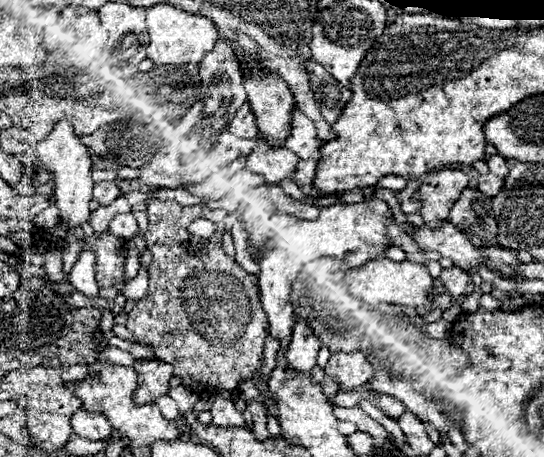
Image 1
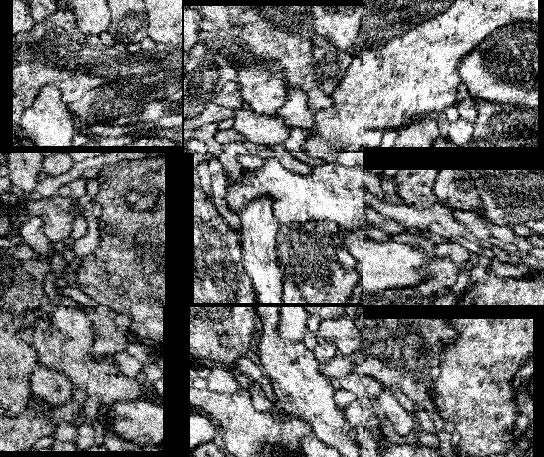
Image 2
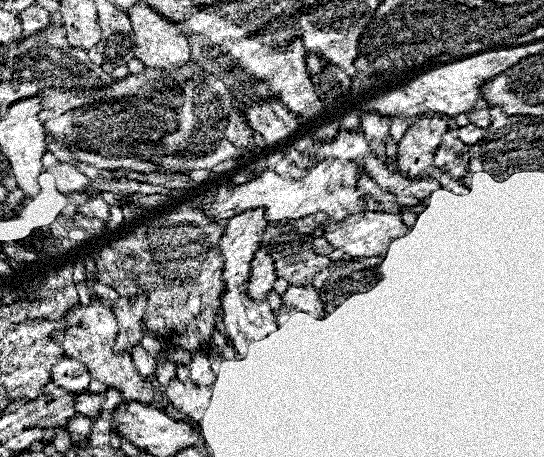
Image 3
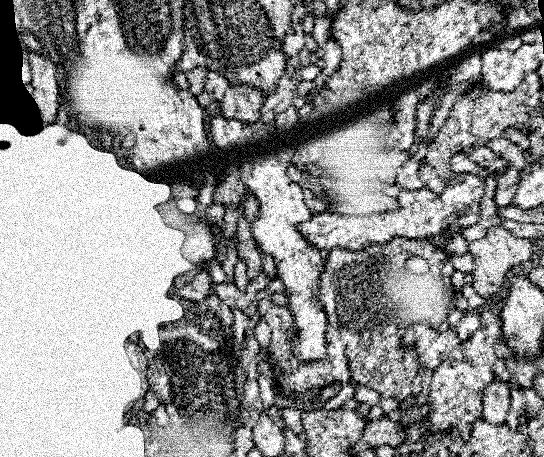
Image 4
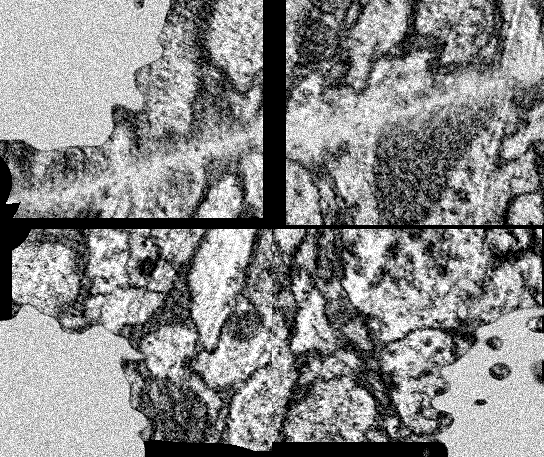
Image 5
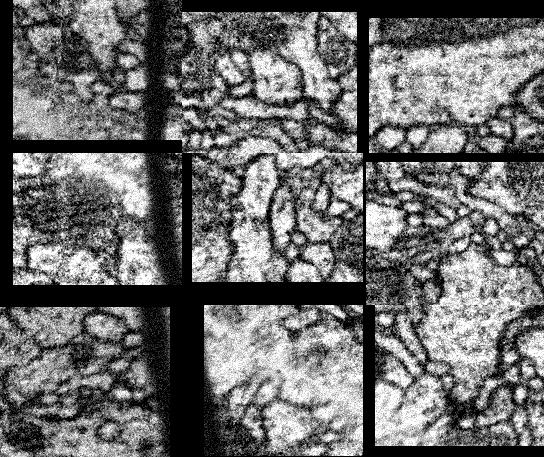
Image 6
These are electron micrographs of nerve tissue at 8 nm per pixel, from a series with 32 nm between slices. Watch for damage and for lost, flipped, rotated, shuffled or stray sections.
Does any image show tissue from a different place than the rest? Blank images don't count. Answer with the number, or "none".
5

